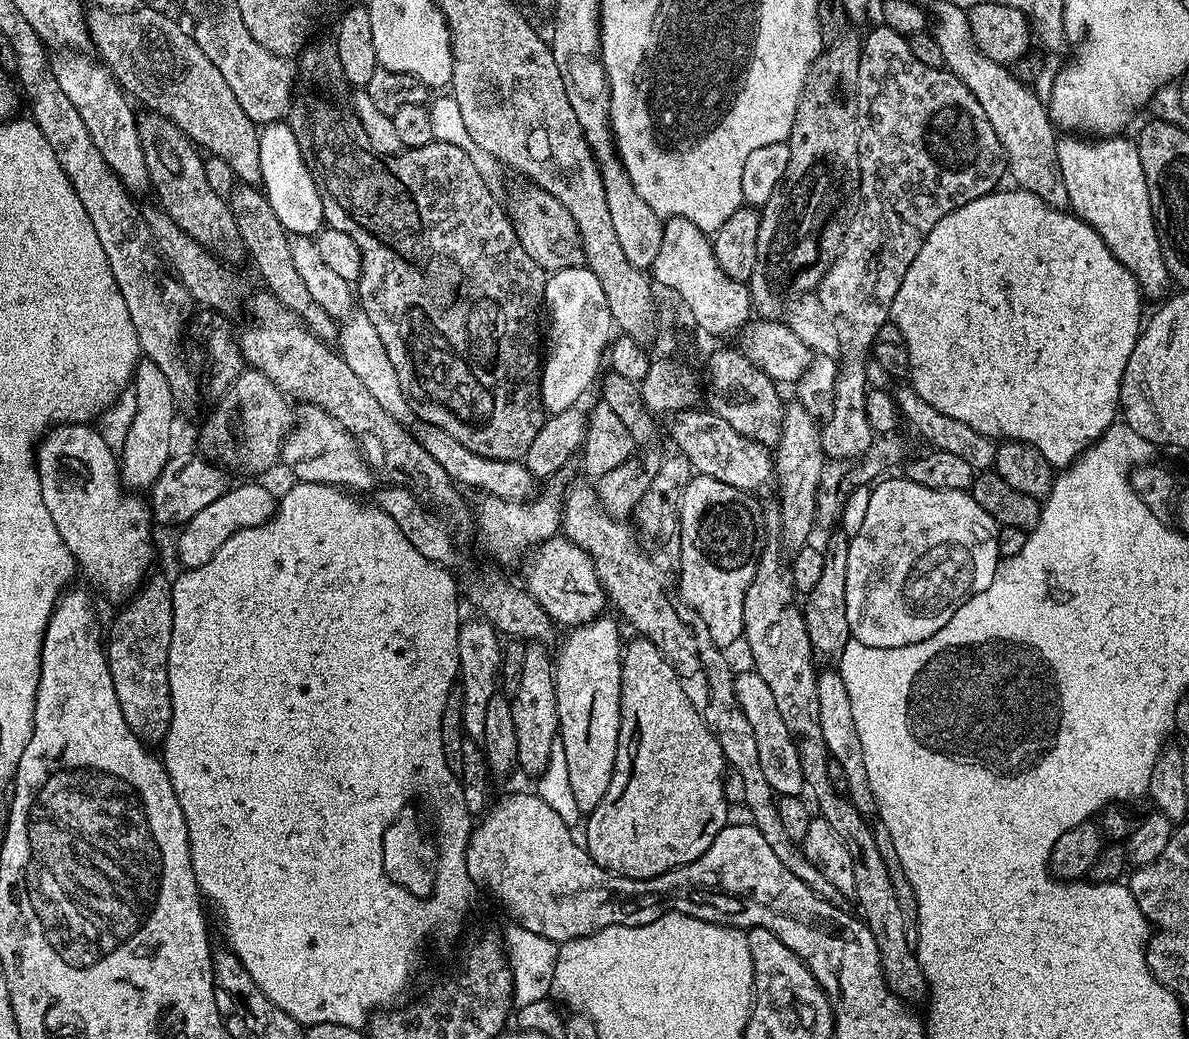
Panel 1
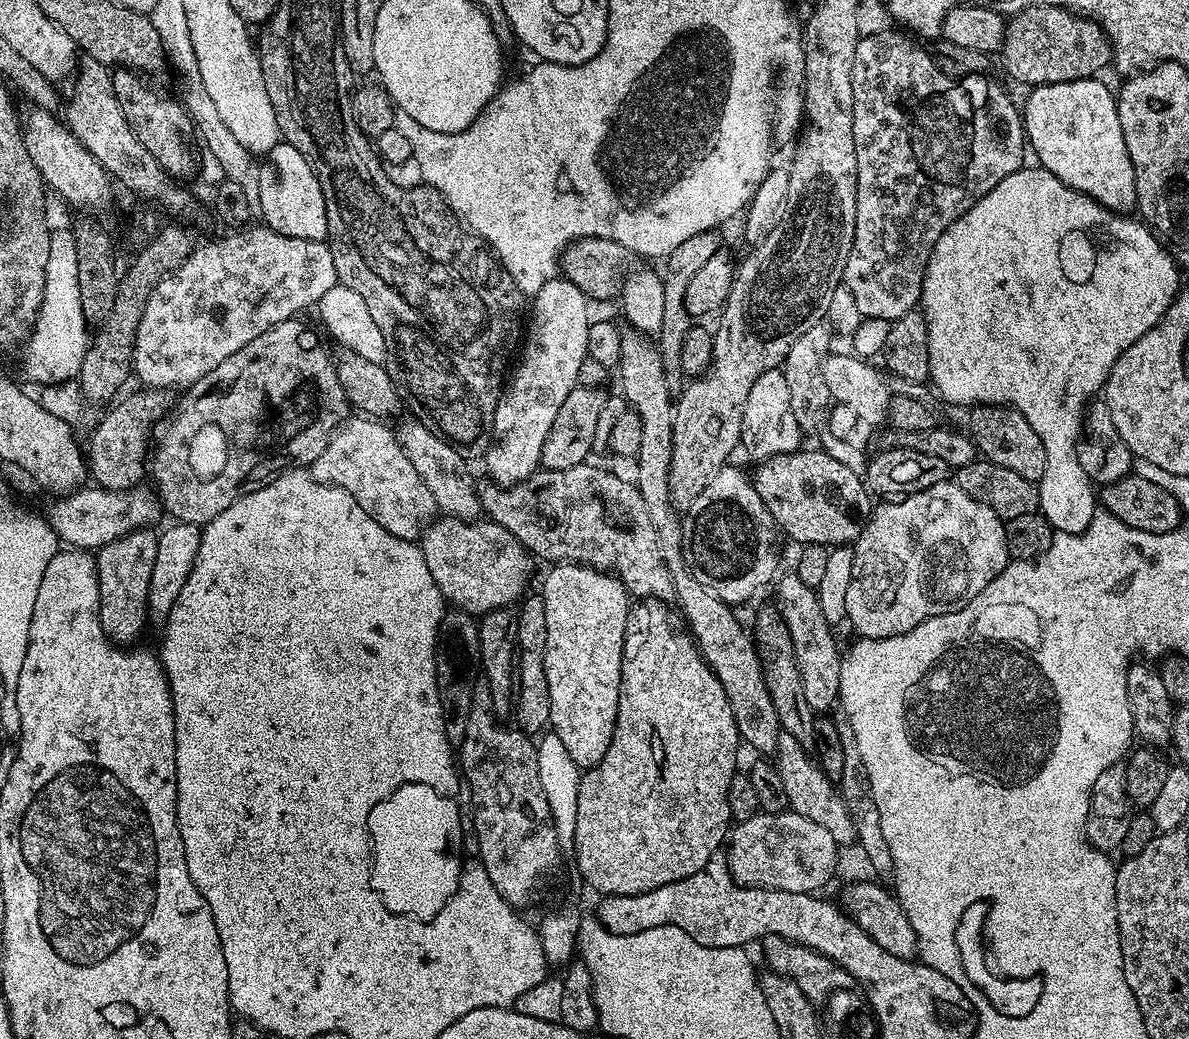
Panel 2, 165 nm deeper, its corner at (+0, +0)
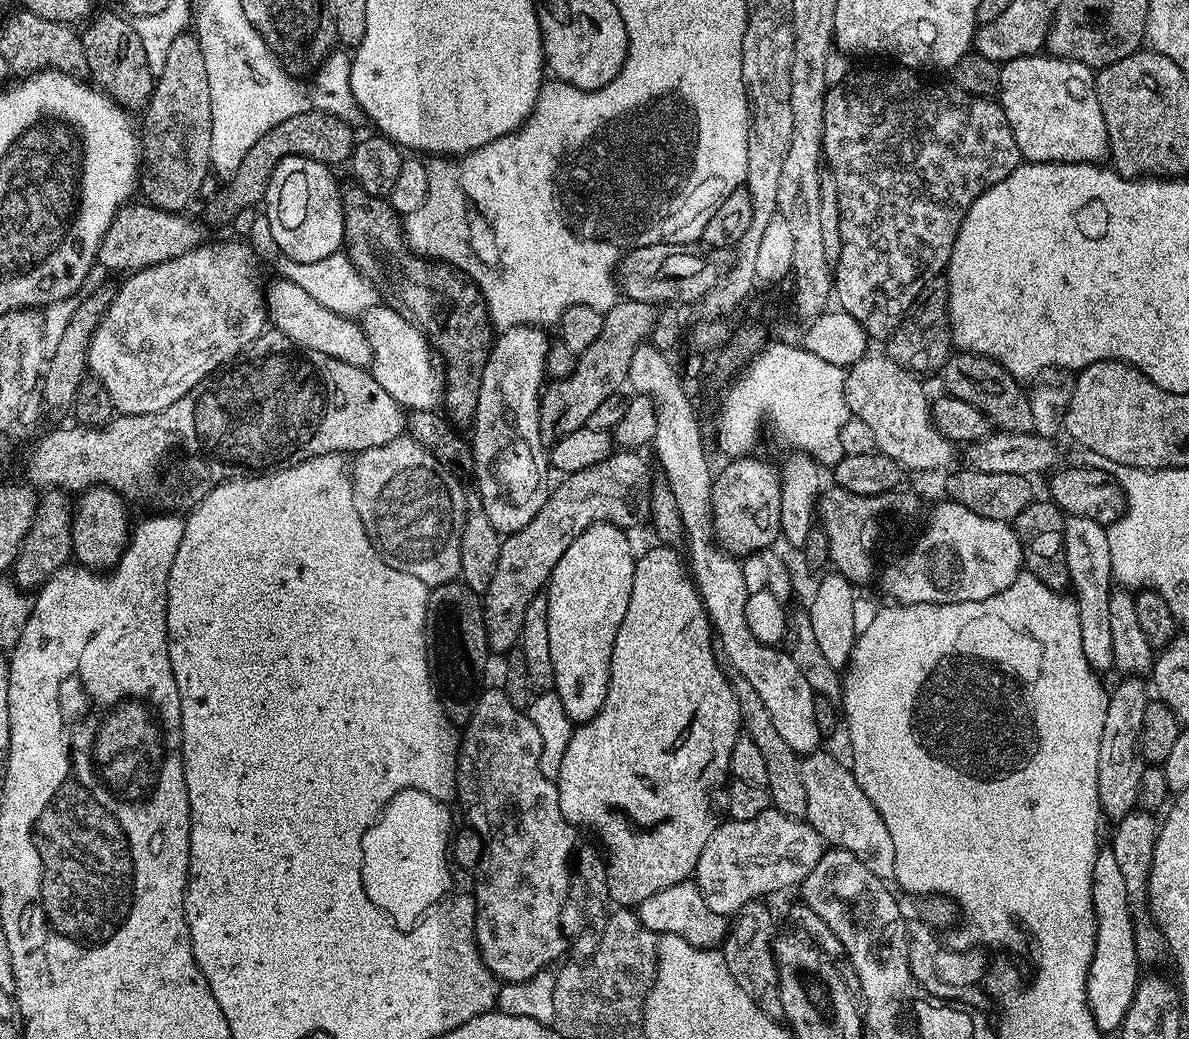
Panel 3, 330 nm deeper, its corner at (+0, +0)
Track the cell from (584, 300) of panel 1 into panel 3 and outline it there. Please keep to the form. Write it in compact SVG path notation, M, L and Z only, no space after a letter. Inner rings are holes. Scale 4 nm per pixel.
M519 324L517 328L505 328L493 339L488 349L488 361L482 370L478 386L478 406L474 427L471 429L472 463L476 488L490 526L501 534L522 530L546 502L550 491L548 472L550 460L546 455L546 442L540 436L540 397L546 387L546 358L550 337L543 327Z

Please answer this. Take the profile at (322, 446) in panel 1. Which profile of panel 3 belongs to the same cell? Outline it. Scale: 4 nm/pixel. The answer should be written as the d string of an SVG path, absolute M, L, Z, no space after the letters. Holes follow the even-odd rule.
M405 434L386 442L386 446L374 446L359 453L351 461L350 475L356 499L356 509L362 518L368 537L376 545L377 552L388 563L406 574L414 574L423 584L435 586L451 584L460 576L460 543L464 518L468 515L466 491L457 477L423 448L417 440Z

